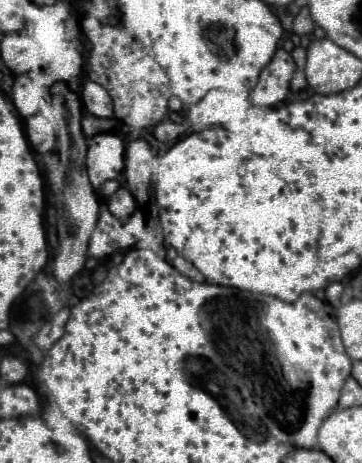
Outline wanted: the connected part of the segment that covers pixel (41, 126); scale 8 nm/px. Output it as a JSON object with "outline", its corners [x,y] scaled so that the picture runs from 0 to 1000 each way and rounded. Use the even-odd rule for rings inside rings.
{"outline":[[[91,248],[69,261],[69,283],[80,296],[80,309],[108,330],[135,330],[152,317],[152,279],[135,270],[130,257],[113,248]]]}

